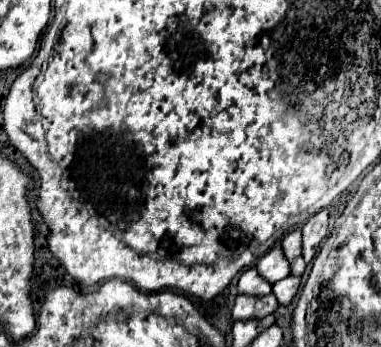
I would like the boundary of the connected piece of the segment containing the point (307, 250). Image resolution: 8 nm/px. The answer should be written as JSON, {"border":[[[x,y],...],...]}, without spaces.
{"border":[[[321,210],[315,216],[311,216],[305,222],[305,226],[301,228],[301,232],[303,232],[303,258],[305,258],[305,262],[311,262],[311,258],[315,256],[315,252],[319,248],[319,244],[327,236],[327,220],[329,220],[329,212]]]}

